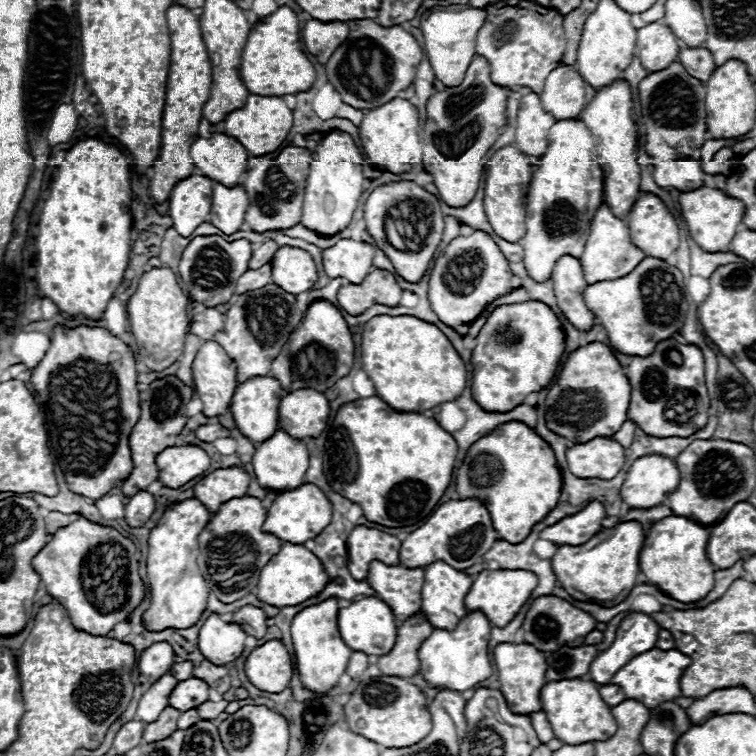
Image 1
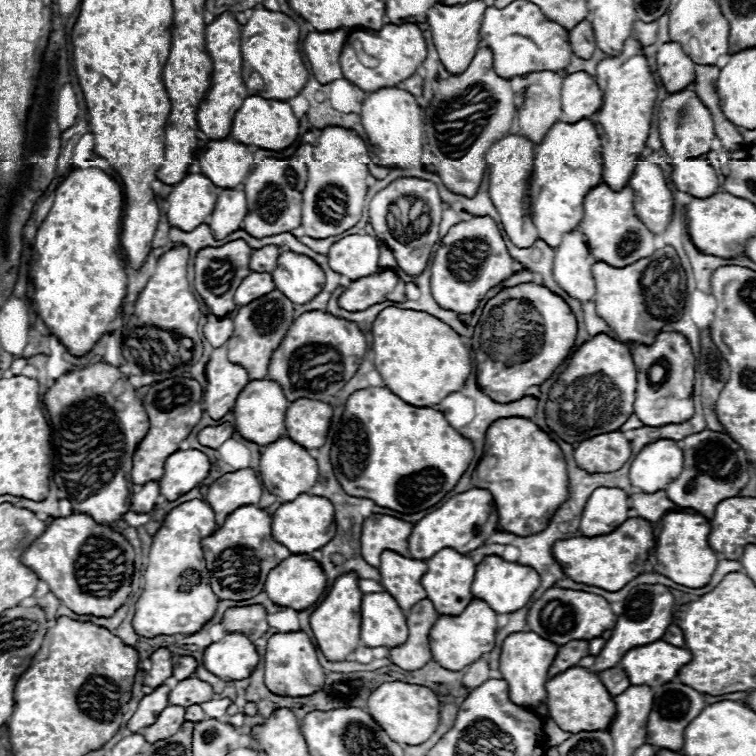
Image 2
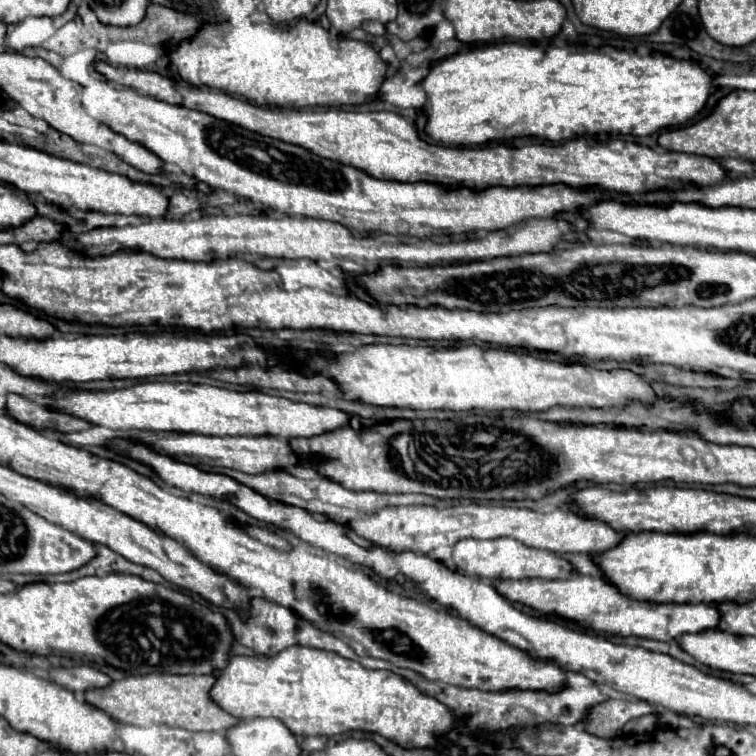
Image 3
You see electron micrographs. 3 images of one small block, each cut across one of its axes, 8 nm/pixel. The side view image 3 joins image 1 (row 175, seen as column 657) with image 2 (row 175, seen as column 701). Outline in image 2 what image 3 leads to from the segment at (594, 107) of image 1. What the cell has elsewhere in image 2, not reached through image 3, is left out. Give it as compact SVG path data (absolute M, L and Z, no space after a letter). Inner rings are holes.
M632 38L626 40L626 46L620 56L604 58L598 64L594 80L602 90L602 108L596 112L598 122L596 128L602 142L602 166L604 166L602 180L604 184L608 184L612 190L618 192L628 184L636 164L640 162L640 154L646 146L656 98L656 82L648 68L642 46Z

